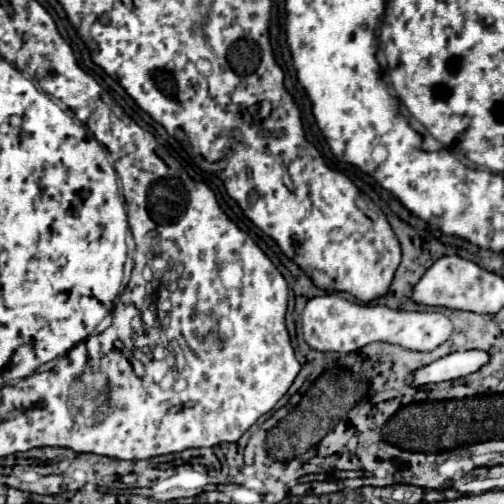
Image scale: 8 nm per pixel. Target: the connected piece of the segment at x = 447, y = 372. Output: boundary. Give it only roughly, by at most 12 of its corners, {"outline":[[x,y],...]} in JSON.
{"outline":[[455,351],[411,375],[411,387],[475,373],[485,351]]}

